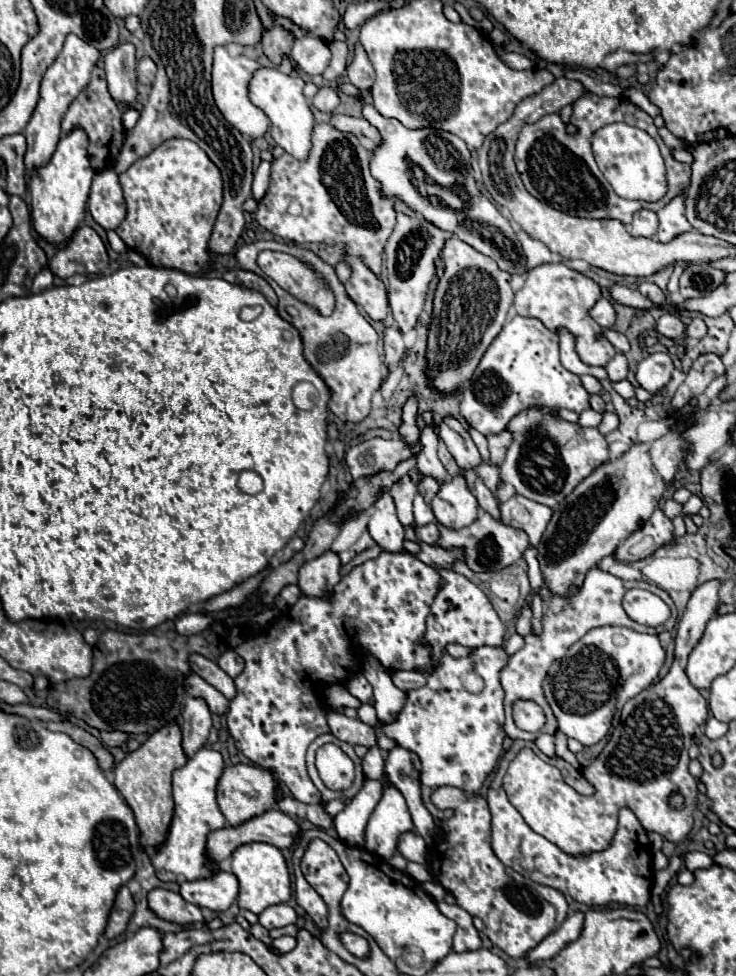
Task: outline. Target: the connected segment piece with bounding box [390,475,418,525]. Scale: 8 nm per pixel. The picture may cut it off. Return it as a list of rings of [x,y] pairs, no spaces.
[[[402,477],[398,483],[394,483],[394,487],[390,489],[390,495],[394,499],[396,511],[398,511],[398,519],[402,525],[410,525],[412,523],[412,499],[414,499],[414,491],[418,491],[418,487],[414,487],[414,483],[410,483],[410,477]]]

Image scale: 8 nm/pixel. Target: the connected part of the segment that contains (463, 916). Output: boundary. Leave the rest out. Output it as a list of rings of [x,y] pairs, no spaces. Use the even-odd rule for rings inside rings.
[[[440,901],[438,907],[440,907],[440,911],[442,911],[446,917],[454,919],[456,925],[458,925],[456,935],[454,935],[454,947],[452,947],[456,953],[476,951],[476,949],[482,947],[482,941],[480,941],[480,937],[478,937],[478,931],[476,931],[476,927],[472,925],[472,917],[470,917],[462,907],[458,907],[458,905],[448,905],[446,901]]]

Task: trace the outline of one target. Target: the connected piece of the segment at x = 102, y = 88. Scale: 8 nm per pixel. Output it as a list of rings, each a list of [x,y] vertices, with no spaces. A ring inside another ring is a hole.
[[[94,67],[92,71],[92,79],[88,83],[88,87],[72,101],[64,121],[62,121],[62,133],[68,135],[72,129],[84,129],[88,135],[88,153],[90,153],[90,163],[92,169],[96,173],[110,169],[116,163],[116,157],[122,149],[124,143],[124,127],[122,127],[122,111],[120,107],[110,99],[108,87],[106,87],[106,79],[104,79],[104,71],[100,67]]]

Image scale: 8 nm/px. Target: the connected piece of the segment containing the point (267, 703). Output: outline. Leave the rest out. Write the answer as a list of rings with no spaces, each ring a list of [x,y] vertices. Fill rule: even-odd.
[[[382,551],[376,559],[364,561],[362,565],[356,565],[348,575],[344,575],[342,581],[336,585],[336,589],[334,589],[334,593],[332,593],[332,599],[326,599],[326,601],[324,601],[324,599],[318,599],[318,597],[300,597],[300,599],[296,601],[296,605],[292,605],[292,607],[288,609],[288,613],[286,613],[282,619],[278,619],[272,627],[268,627],[268,629],[262,631],[262,633],[256,633],[256,635],[252,635],[252,637],[248,637],[240,647],[234,649],[234,651],[246,661],[246,667],[244,667],[244,671],[234,679],[238,693],[236,693],[236,697],[230,701],[230,709],[228,709],[228,715],[226,715],[228,731],[230,731],[230,735],[232,735],[234,745],[238,747],[238,751],[240,751],[244,757],[248,757],[252,763],[256,763],[256,765],[260,765],[260,767],[264,767],[264,769],[272,769],[272,771],[276,773],[276,777],[292,791],[294,799],[298,799],[298,801],[302,801],[302,803],[310,803],[310,805],[320,803],[318,789],[316,789],[314,783],[310,781],[308,771],[306,771],[306,763],[304,763],[304,755],[306,755],[308,745],[310,745],[318,735],[324,735],[324,733],[330,731],[330,729],[328,729],[328,719],[326,719],[328,707],[326,707],[322,701],[318,701],[316,691],[314,691],[314,681],[320,679],[320,681],[344,683],[352,673],[358,673],[358,671],[360,671],[360,661],[362,661],[362,657],[366,657],[366,655],[376,657],[390,673],[396,673],[396,671],[400,671],[400,669],[402,669],[402,671],[432,673],[432,671],[436,669],[436,665],[434,665],[434,659],[432,659],[432,647],[424,641],[424,633],[426,633],[426,617],[428,617],[428,613],[430,613],[430,605],[432,605],[436,593],[440,591],[440,587],[442,587],[442,577],[440,577],[438,569],[434,569],[432,565],[422,563],[422,561],[420,561],[418,557],[414,557],[410,551],[400,551],[400,553],[386,553],[386,551]],[[298,651],[306,651],[306,665],[302,665]]]

